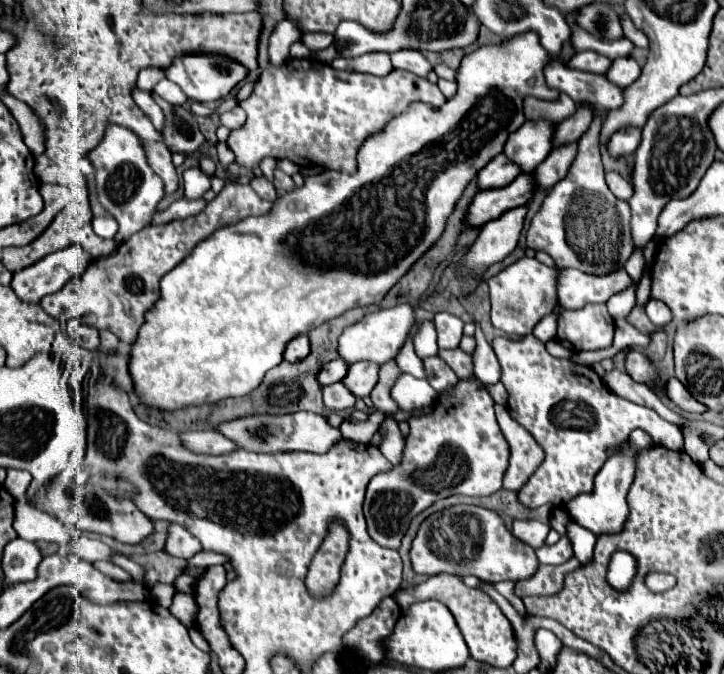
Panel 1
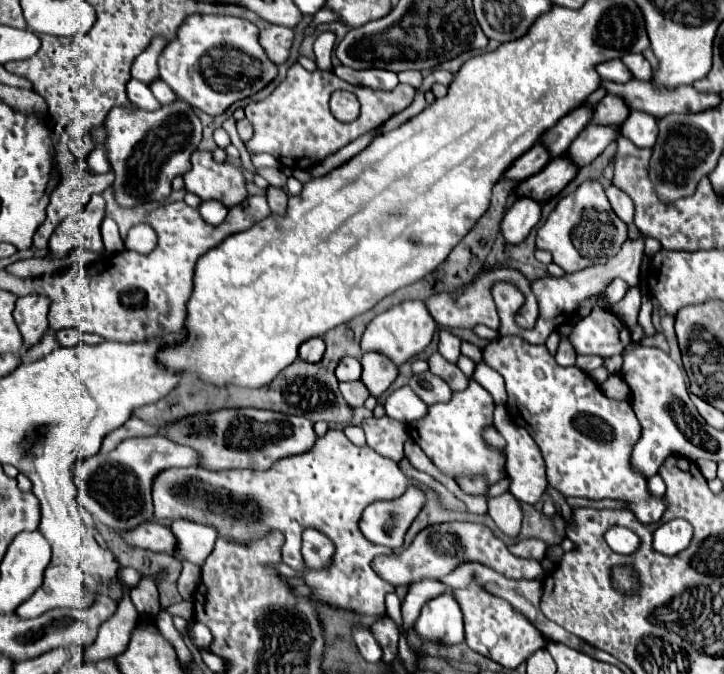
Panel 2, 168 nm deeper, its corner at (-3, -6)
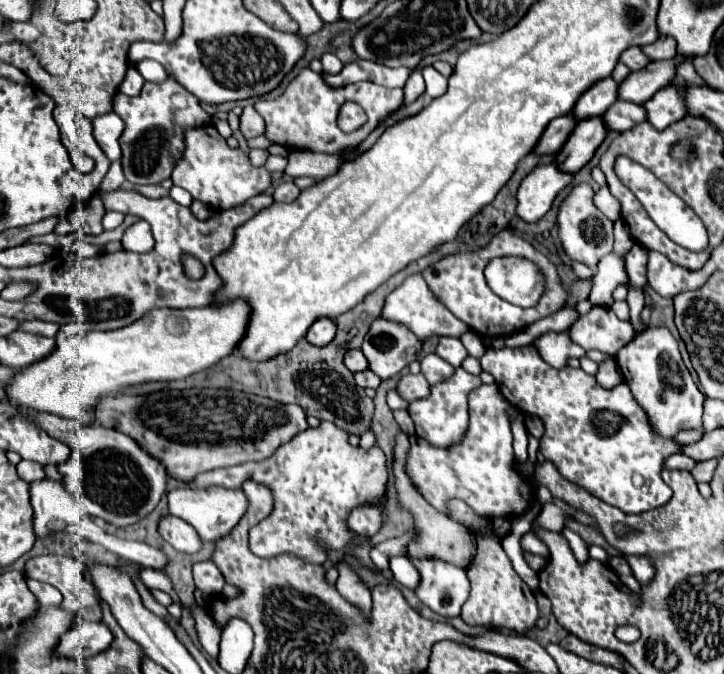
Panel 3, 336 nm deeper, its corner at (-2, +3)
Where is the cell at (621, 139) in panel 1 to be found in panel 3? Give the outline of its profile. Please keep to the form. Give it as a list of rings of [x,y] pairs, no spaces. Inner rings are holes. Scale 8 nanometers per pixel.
[[[666,86],[650,98],[650,102],[644,102],[648,112],[648,122],[656,130],[664,130],[670,124],[678,122],[688,114],[688,106],[684,102],[684,90],[676,86]]]

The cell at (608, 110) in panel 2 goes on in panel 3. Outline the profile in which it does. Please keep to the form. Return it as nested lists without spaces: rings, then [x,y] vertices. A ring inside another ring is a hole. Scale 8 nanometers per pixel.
[[[676,56],[670,60],[654,60],[646,68],[632,72],[618,90],[620,100],[628,102],[648,102],[660,88],[668,86],[676,78],[676,68],[684,62],[686,56]]]

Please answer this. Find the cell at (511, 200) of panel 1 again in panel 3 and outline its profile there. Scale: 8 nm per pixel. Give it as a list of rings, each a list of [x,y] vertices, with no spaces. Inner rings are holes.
[[[592,116],[586,120],[580,120],[570,138],[566,140],[566,146],[562,146],[560,154],[556,156],[558,168],[562,172],[574,174],[582,166],[590,162],[596,148],[604,142],[608,134],[608,126],[602,116]]]

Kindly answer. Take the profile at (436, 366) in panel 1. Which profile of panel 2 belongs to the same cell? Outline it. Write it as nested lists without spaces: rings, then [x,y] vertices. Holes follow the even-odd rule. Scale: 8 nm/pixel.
[[[425,371],[421,375],[413,375],[411,381],[409,381],[409,387],[427,403],[427,405],[433,405],[433,403],[445,403],[447,399],[451,399],[453,391],[451,387],[435,373],[431,371]]]

